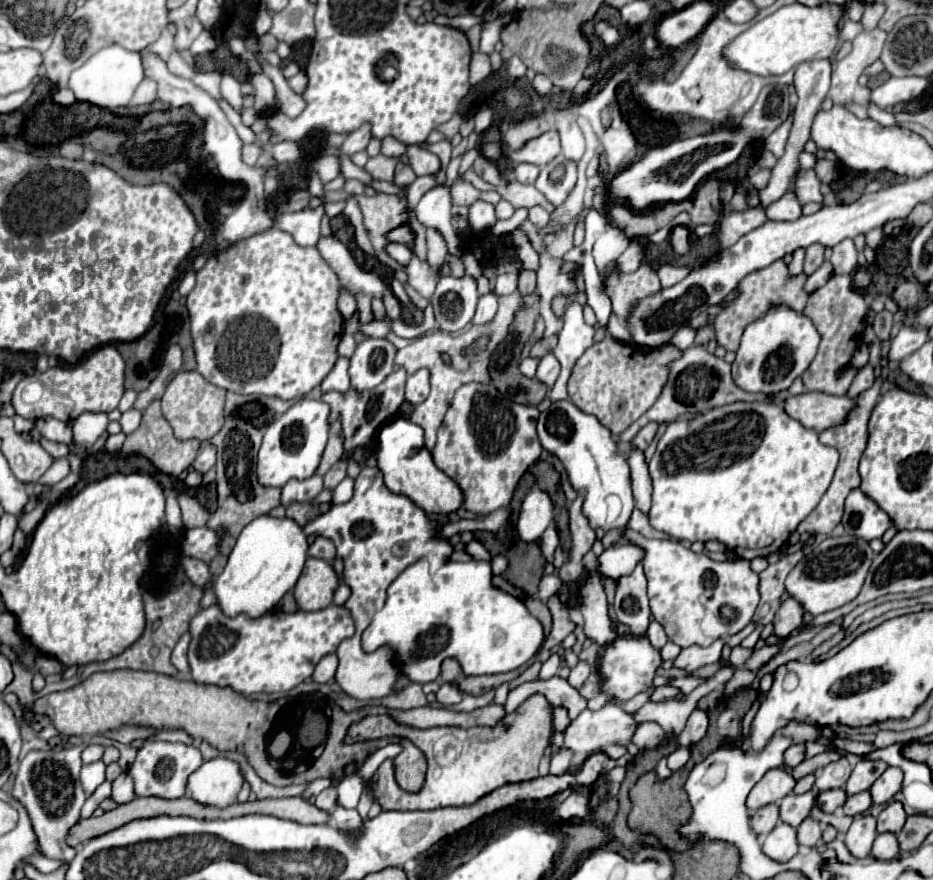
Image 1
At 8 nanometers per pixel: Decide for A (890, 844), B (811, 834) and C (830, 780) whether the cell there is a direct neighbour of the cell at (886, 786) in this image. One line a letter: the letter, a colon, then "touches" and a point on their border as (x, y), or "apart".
A: apart
B: apart
C: apart

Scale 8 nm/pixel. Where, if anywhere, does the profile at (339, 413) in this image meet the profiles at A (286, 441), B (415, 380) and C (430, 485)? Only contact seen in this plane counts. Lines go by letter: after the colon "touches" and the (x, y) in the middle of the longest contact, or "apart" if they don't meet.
A: touches (329, 409)
B: touches (404, 389)
C: touches (380, 429)

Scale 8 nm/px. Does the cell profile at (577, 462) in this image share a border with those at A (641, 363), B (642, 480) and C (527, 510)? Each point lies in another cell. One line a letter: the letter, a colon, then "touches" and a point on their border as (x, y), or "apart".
A: touches (594, 417)
B: touches (630, 480)
C: apart

